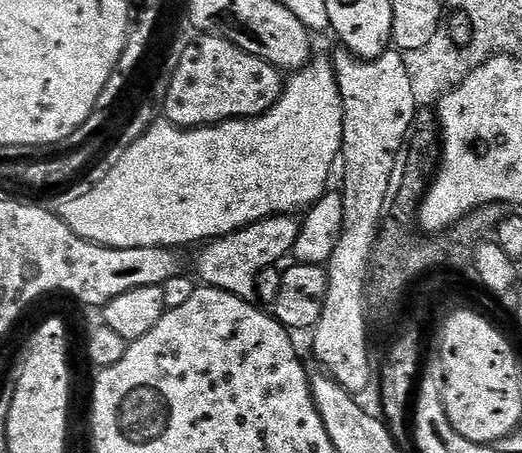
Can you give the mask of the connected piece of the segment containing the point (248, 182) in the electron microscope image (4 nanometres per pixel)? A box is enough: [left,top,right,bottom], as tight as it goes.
[59,58,343,249]

